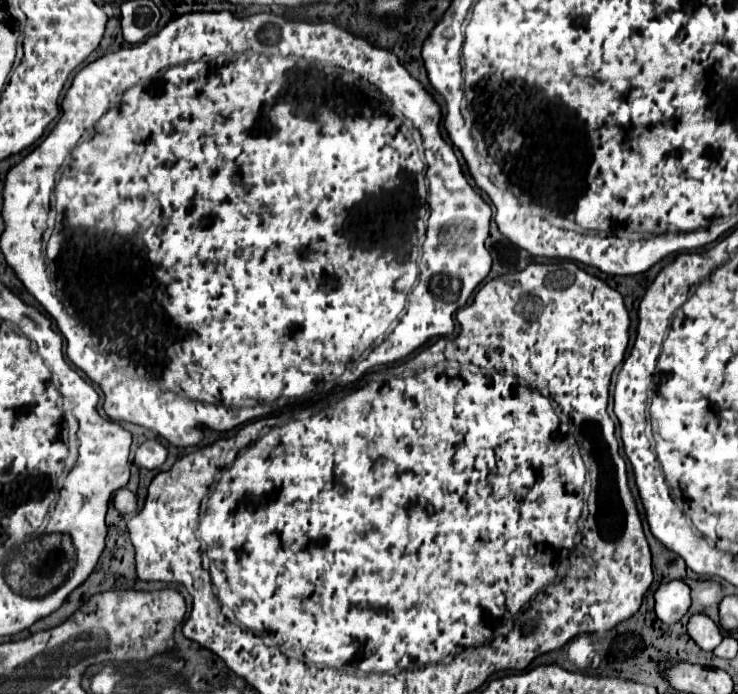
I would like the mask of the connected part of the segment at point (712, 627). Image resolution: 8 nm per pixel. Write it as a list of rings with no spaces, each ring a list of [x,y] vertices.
[[[706,614],[690,616],[686,630],[688,630],[688,636],[706,652],[712,652],[722,642],[720,628]]]

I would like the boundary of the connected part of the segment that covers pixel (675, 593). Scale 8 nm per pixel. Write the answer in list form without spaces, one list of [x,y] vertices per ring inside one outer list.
[[[682,580],[660,584],[654,592],[656,614],[662,622],[678,622],[690,608],[690,588]]]

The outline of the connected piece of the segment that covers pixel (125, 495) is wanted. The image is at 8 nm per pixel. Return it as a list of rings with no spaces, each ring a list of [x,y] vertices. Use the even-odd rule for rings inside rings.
[[[122,488],[116,492],[114,506],[120,514],[130,514],[136,510],[136,494],[132,494],[128,488]]]

